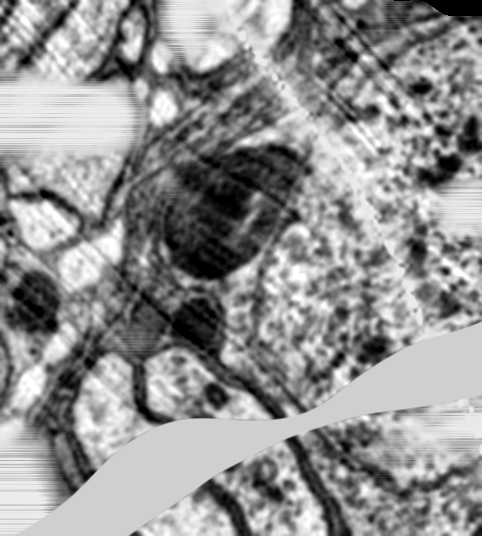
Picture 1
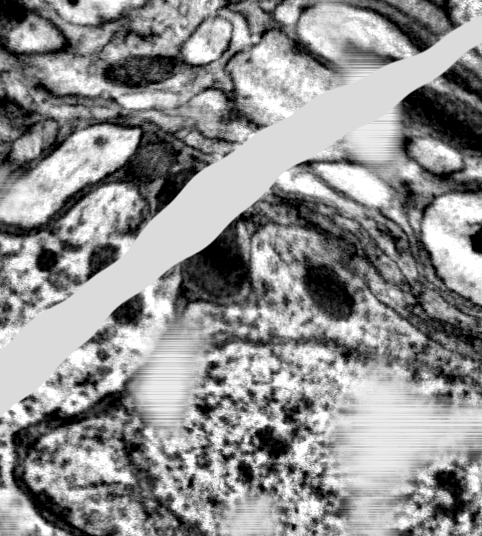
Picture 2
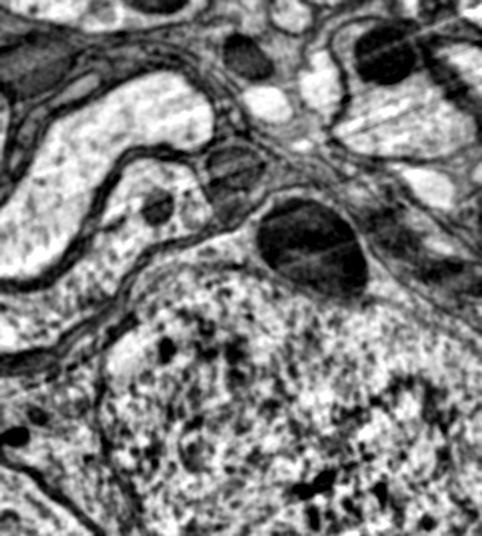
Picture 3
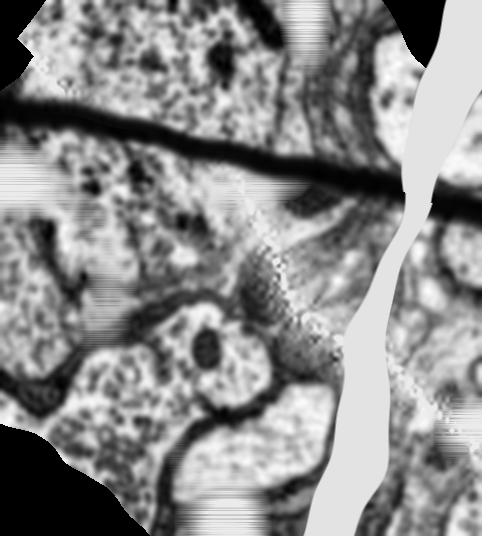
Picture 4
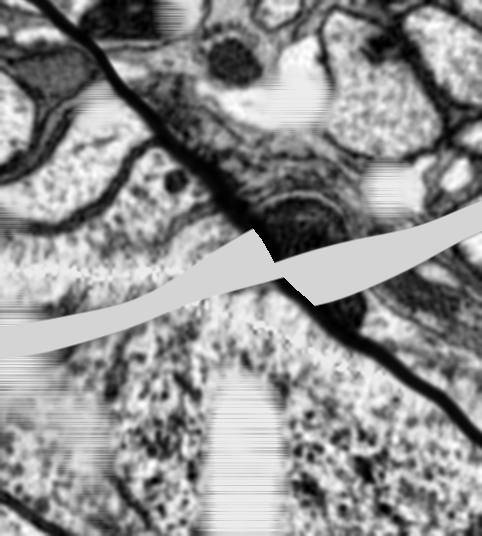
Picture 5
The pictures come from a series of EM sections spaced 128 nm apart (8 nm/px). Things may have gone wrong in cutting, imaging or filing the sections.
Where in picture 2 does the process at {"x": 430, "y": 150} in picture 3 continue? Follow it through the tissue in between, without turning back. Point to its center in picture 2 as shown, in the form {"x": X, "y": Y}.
{"x": 275, "y": 86}

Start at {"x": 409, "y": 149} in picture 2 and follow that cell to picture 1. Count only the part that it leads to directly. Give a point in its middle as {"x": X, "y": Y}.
{"x": 132, "y": 36}

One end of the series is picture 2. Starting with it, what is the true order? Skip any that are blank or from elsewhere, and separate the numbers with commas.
2, 4, 1, 5, 3

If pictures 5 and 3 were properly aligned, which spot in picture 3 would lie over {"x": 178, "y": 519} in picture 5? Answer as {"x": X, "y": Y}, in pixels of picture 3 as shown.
{"x": 167, "y": 533}

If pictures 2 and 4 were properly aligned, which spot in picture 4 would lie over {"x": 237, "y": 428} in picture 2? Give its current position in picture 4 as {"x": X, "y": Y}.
{"x": 160, "y": 176}

